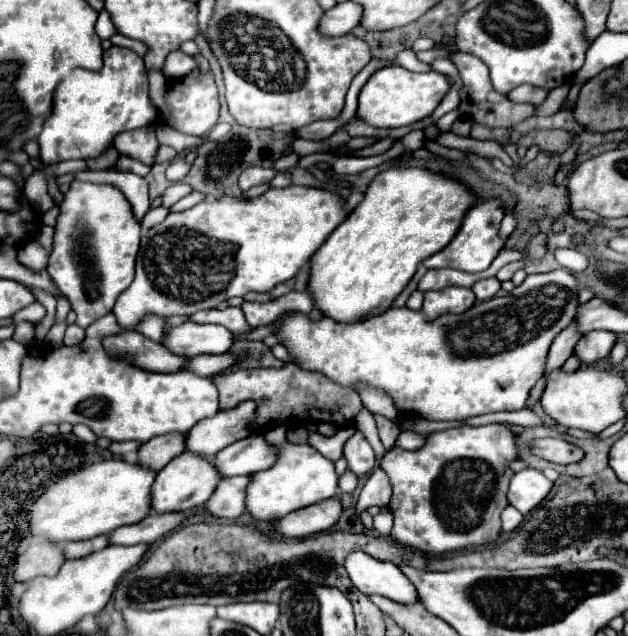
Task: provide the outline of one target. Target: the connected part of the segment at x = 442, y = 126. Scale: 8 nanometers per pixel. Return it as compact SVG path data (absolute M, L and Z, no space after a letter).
M455 109L447 114L445 114L444 116L442 116L436 123L437 127L440 129L441 132L445 133L445 132L449 132L451 128L451 126L453 125L453 123L458 120L460 117L460 112Z

